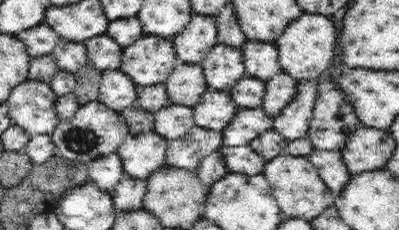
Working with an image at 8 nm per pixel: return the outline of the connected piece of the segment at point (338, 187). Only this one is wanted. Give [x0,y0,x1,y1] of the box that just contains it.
[309,149,351,196]

